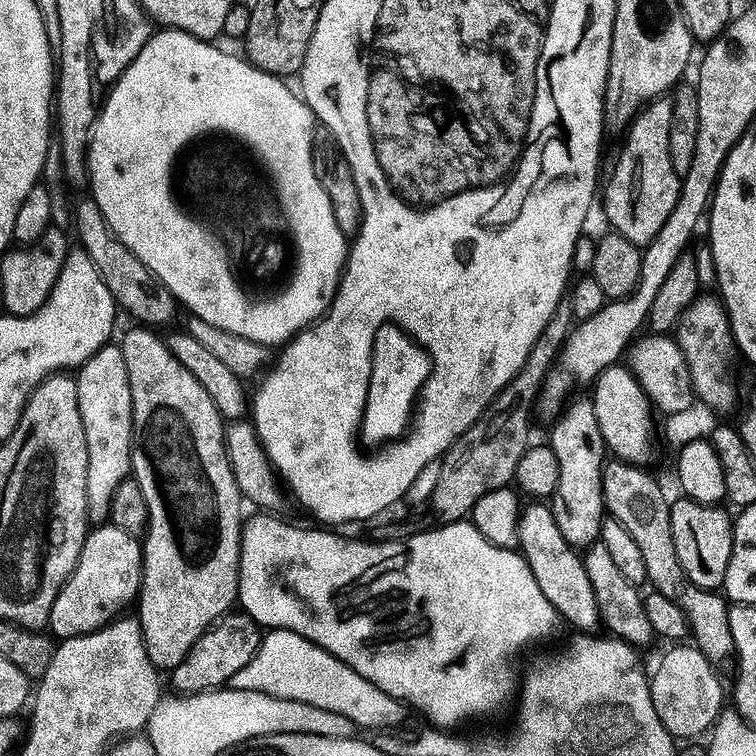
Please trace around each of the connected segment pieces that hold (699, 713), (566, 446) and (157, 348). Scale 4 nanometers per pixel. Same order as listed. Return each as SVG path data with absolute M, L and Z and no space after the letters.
M680 644L670 651L650 678L654 710L662 718L662 726L680 742L696 742L699 736L717 727L725 711L724 688L716 674L713 661L706 658L699 648L690 644Z
M591 399L575 400L565 407L557 419L561 420L552 428L550 447L554 454L558 454L562 478L558 482L555 496L551 497L550 507L556 516L558 530L562 530L566 542L570 542L577 550L587 550L599 541L606 519L604 465L609 450L602 438L602 430L598 430L598 414L594 414Z
M136 326L133 332L128 332L122 341L124 357L126 358L126 370L129 371L128 385L132 391L132 405L134 406L134 422L132 431L134 433L134 443L132 446L132 476L135 484L142 490L142 498L148 507L148 526L146 535L142 540L144 549L144 587L140 590L138 597L138 619L141 629L144 631L144 640L146 650L149 652L150 661L159 670L175 670L180 663L190 654L190 650L211 628L224 619L237 607L240 598L240 567L242 565L242 546L244 545L244 526L246 517L244 517L244 506L246 499L240 492L238 480L235 478L232 469L232 460L228 456L228 441L226 439L226 421L220 415L218 406L214 406L214 398L206 394L202 382L170 354L167 343L156 336L155 331L149 330L144 326Z

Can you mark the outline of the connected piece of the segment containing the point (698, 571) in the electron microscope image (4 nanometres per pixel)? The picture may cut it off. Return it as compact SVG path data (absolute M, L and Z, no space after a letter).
M693 502L673 503L672 533L676 539L676 553L682 562L682 570L688 579L699 588L720 590L732 557L733 533L730 531L730 520L720 506L704 507Z

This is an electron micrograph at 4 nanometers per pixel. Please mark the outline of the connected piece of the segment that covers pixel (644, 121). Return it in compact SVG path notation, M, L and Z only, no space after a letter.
M661 98L652 101L627 129L624 149L616 160L612 177L602 188L604 212L612 223L611 231L626 238L636 248L648 247L662 234L674 206L678 206L682 177L674 170L670 158L670 130L674 127L674 104L671 99Z

